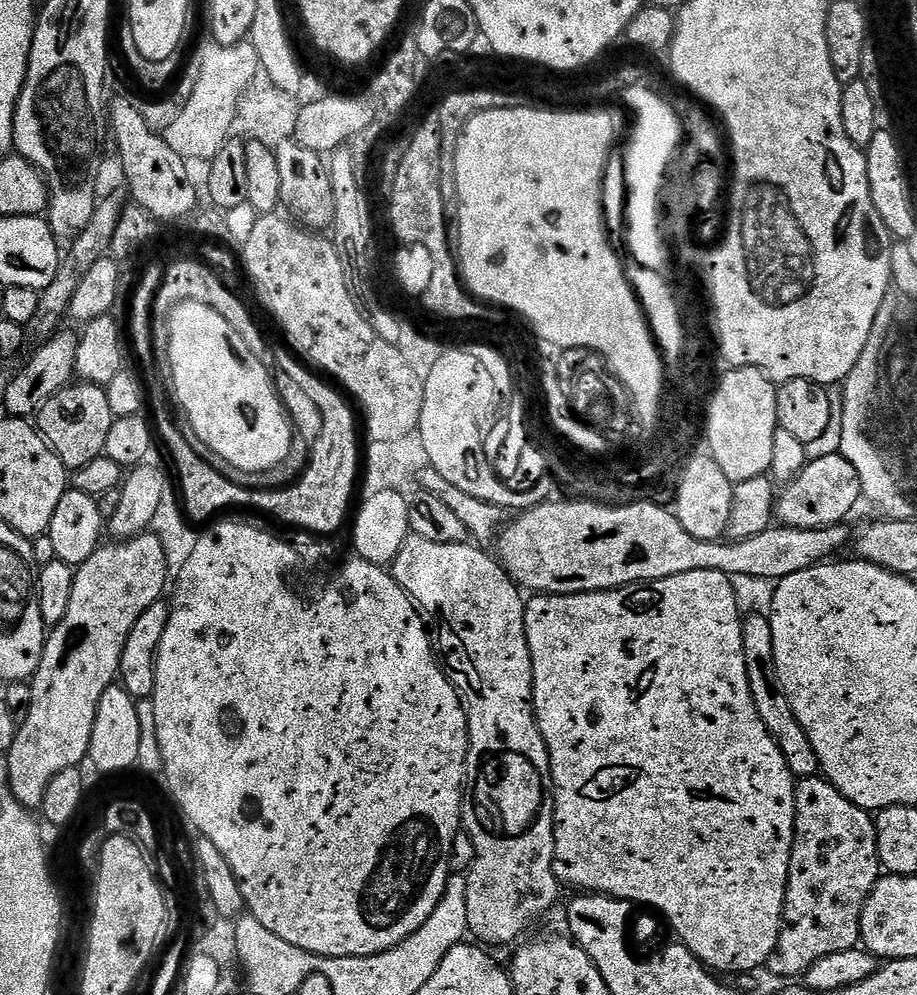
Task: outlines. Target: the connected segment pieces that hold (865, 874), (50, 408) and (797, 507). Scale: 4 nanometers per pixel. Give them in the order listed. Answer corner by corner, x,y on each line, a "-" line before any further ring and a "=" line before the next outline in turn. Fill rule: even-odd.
823,775
803,777
796,785
796,841
790,854
784,926
780,930
770,968
780,976
799,977
810,966
814,966
814,962
857,947
861,943
862,910
881,875
875,819
863,808
847,800
=
73,382
40,407
34,417
34,424
40,435
58,454
65,468
75,470
104,455
106,434
110,434
113,419
107,391
101,385
=
835,454
830,457
809,460
797,476
792,477
779,489
778,495
775,497
774,516
785,528
801,528
802,530
829,528
835,524
844,524
847,521
847,516
855,510
856,503
861,503
861,500
862,495
857,470
854,470
854,466
846,458

